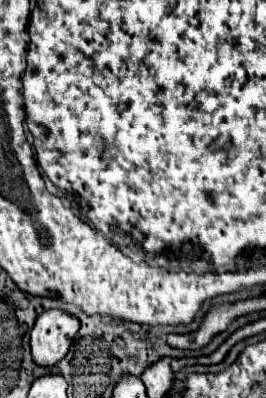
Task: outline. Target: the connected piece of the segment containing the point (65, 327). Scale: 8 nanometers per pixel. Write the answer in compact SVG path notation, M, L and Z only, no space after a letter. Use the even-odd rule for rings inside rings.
M62 310L40 314L30 334L32 360L38 366L56 366L68 354L78 328L80 322Z

